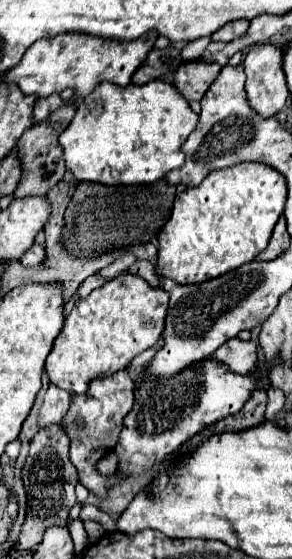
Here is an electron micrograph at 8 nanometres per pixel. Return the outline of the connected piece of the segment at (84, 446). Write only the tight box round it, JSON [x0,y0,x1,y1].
[62,369,136,499]

